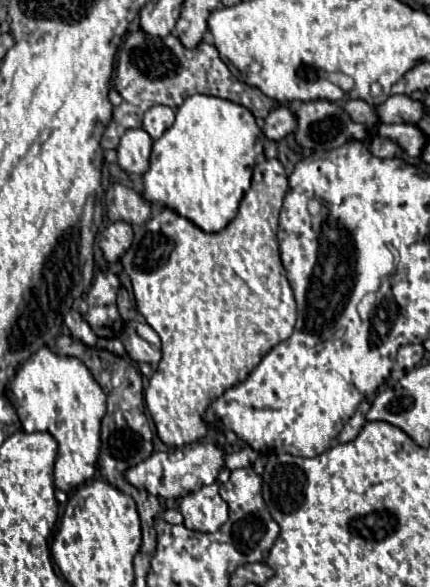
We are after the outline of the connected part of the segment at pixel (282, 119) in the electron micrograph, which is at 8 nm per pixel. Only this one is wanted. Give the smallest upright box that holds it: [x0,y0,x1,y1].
[261,106,295,142]

